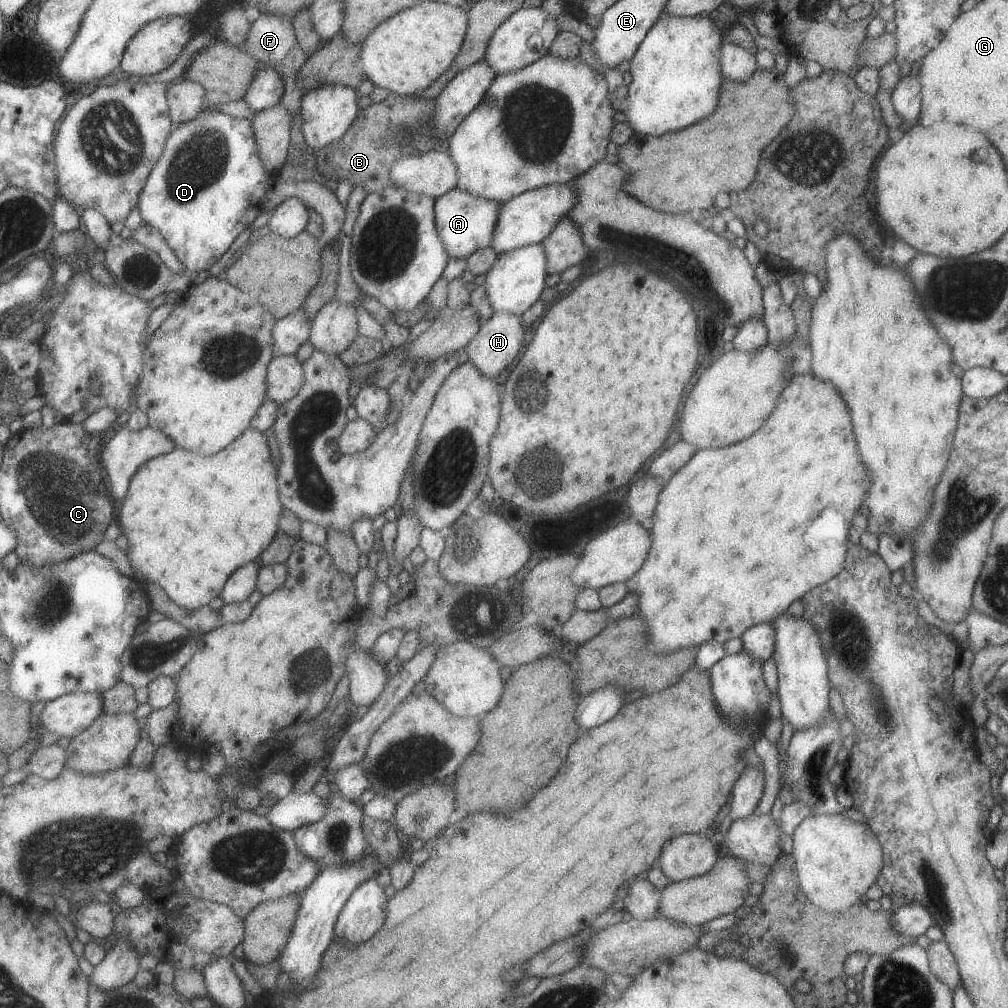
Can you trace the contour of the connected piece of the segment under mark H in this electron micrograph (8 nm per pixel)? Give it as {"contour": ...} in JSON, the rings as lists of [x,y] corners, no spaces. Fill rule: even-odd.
{"contour":[[[493,313],[486,321],[481,322],[477,334],[466,344],[468,360],[484,375],[495,378],[508,364],[511,364],[521,346],[525,326],[522,325],[521,315],[509,313]]]}

